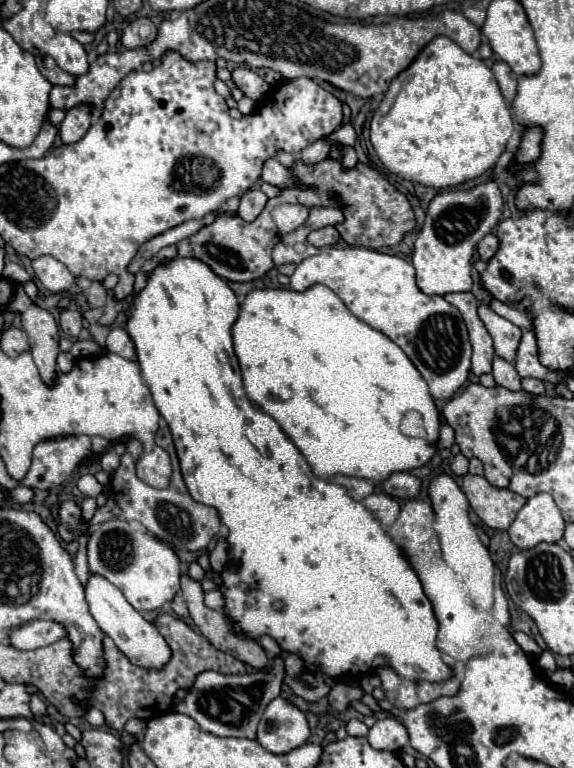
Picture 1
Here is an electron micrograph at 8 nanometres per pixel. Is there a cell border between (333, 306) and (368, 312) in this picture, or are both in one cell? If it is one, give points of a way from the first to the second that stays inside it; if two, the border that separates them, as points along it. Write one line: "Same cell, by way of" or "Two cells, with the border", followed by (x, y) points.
Two cells, with the border (328, 288), (340, 297), (340, 300), (346, 304), (356, 318), (378, 330)

